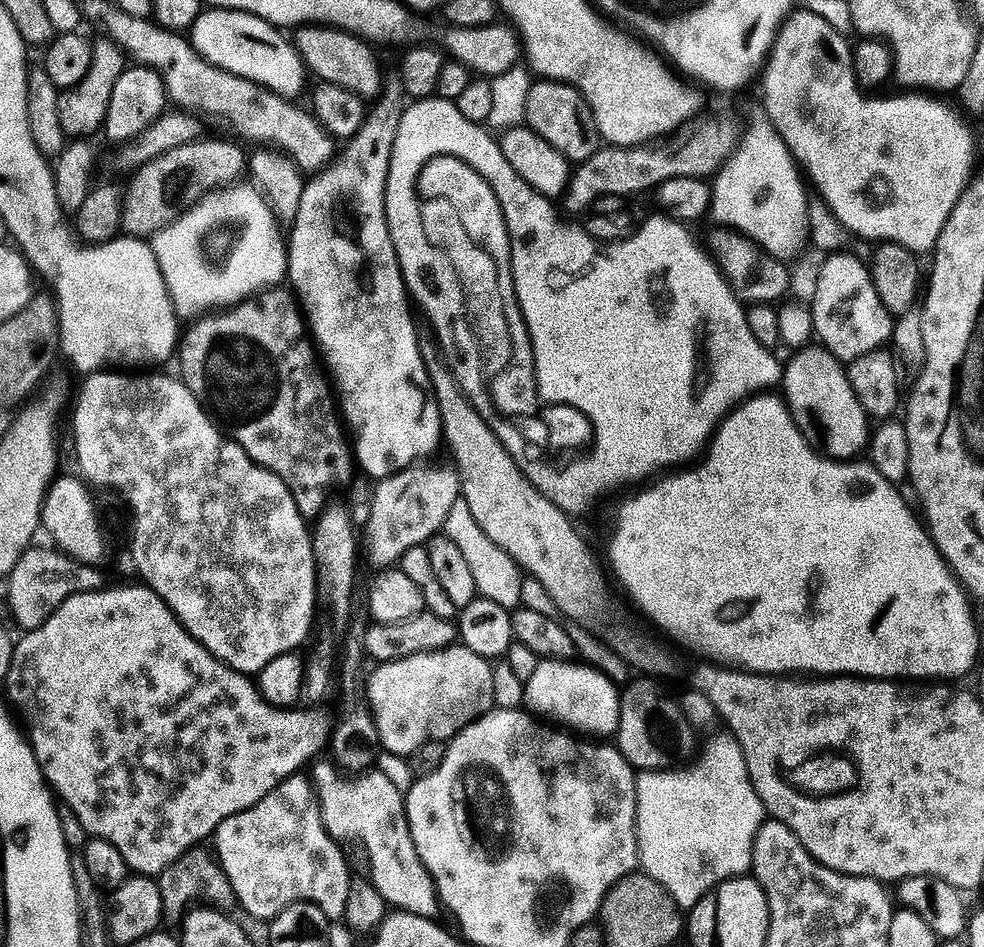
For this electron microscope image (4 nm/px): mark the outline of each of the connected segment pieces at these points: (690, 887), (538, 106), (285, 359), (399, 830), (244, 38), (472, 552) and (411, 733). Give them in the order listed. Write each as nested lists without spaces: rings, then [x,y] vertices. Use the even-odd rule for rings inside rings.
[[[723,735],[714,737],[704,749],[701,747],[700,757],[698,752],[687,766],[663,774],[644,770],[636,777],[640,864],[683,910],[692,909],[719,884],[751,873],[756,835],[766,819],[746,768],[742,746],[735,736]]]
[[[545,79],[533,83],[526,101],[525,118],[527,127],[538,133],[554,150],[558,150],[558,154],[562,154],[573,165],[583,164],[602,147],[600,132],[594,122],[594,114],[579,90],[571,84],[561,84],[559,80]]]
[[[265,290],[243,304],[199,317],[191,325],[193,328],[183,333],[178,361],[184,371],[184,384],[200,399],[204,411],[222,426],[235,444],[250,454],[254,463],[286,482],[298,510],[305,520],[312,522],[323,514],[337,495],[340,484],[350,483],[352,475],[357,475],[358,465],[297,297],[291,291],[280,291],[284,290]]]
[[[320,763],[311,765],[310,780],[315,785],[329,834],[345,845],[360,843],[364,847],[368,855],[368,868],[372,871],[370,882],[378,894],[382,894],[385,904],[415,916],[439,917],[442,905],[436,894],[436,884],[430,879],[410,834],[406,796],[377,770],[349,778],[334,763]],[[404,856],[412,860],[412,864],[404,860]],[[411,880],[417,880],[417,884],[411,884]]]
[[[209,7],[193,22],[190,29],[190,43],[206,62],[221,68],[244,80],[249,80],[275,96],[295,101],[304,92],[306,69],[293,41],[288,40],[275,24],[268,24],[262,18],[248,12],[233,12],[230,8]]]
[[[463,498],[454,502],[454,507],[451,508],[450,515],[444,523],[443,535],[448,536],[449,540],[462,550],[463,557],[466,558],[467,565],[474,574],[479,595],[483,599],[498,602],[498,606],[509,610],[519,609],[525,603],[523,602],[525,573],[516,565],[514,558],[510,558],[510,554],[506,554],[506,550],[502,550],[502,546],[490,542],[486,530],[482,530],[482,526],[478,526],[478,521],[475,520],[470,506]]]
[[[453,646],[430,654],[414,654],[414,658],[402,658],[398,662],[379,665],[368,677],[367,703],[376,720],[380,748],[390,755],[412,758],[419,748],[435,740],[451,741],[463,728],[493,707],[492,669],[493,665],[489,661],[463,646]]]

